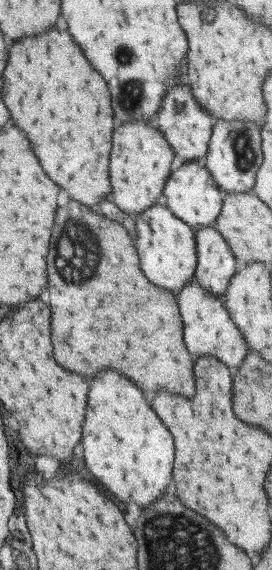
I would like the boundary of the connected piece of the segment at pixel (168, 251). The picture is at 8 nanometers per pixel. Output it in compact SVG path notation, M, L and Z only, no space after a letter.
M163 202L155 203L136 214L134 229L133 243L140 259L140 271L152 285L172 291L176 297L180 289L193 279L195 272L197 259L193 229L188 228Z

